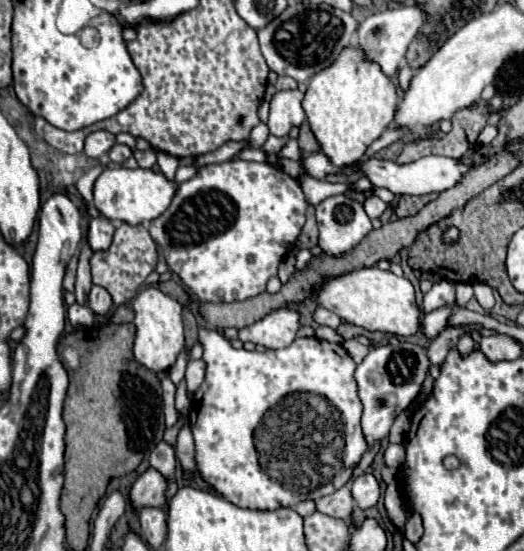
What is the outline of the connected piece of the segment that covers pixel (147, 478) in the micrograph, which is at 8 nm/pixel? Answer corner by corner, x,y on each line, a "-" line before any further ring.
147,469
131,487
129,501
135,511
145,507
161,507
165,503
165,487
167,481
155,469

